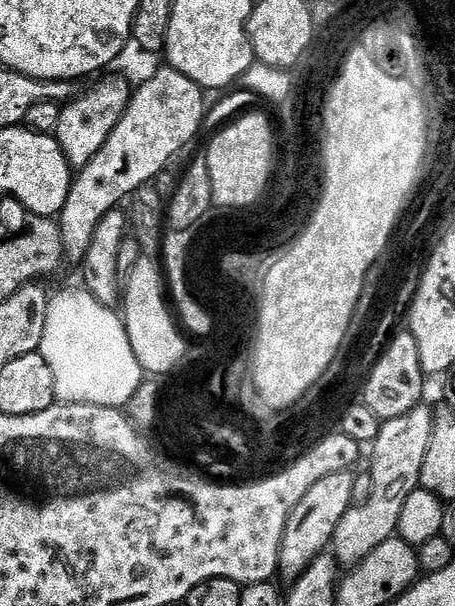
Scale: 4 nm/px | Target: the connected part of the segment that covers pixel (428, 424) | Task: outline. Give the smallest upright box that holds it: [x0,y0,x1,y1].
[332,405,435,549]

